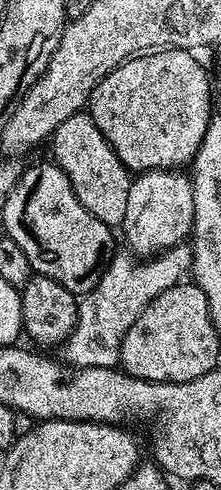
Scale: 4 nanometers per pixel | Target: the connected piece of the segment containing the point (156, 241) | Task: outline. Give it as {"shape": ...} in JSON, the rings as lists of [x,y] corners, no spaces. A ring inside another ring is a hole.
{"shape":[[[150,170],[133,177],[122,233],[140,256],[160,255],[191,235],[194,220],[192,180],[184,172]],[[185,237],[185,238],[184,238]]]}

